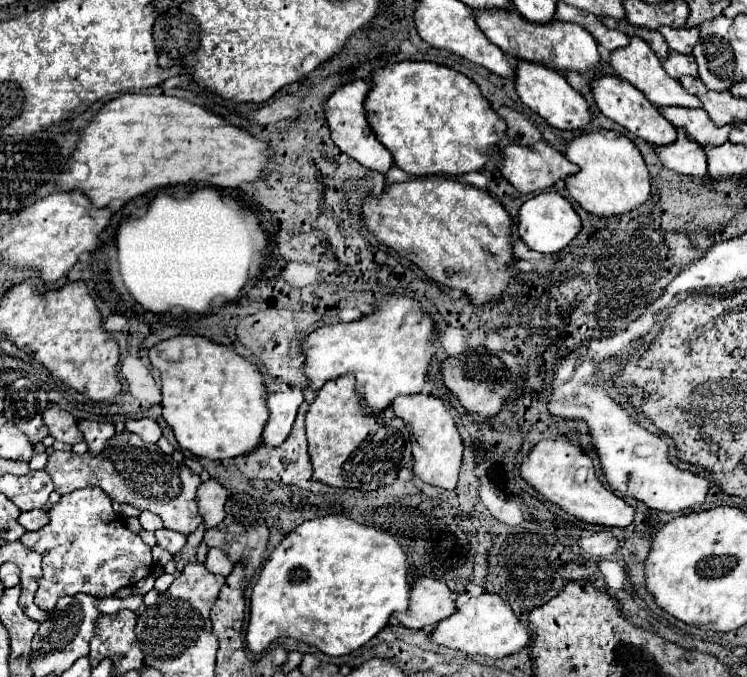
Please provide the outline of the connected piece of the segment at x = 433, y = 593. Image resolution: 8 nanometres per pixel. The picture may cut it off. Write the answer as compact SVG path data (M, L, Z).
M419 577L411 587L407 613L393 613L399 625L407 629L431 629L455 611L453 593L445 583L431 577Z

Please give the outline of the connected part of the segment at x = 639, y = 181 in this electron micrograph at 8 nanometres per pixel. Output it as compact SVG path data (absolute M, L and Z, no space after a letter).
M607 129L585 131L567 143L565 157L571 163L579 165L579 171L565 179L565 187L569 195L585 211L593 215L611 217L611 215L627 213L643 205L651 193L651 179L649 179L647 165L635 143L623 133L607 131Z

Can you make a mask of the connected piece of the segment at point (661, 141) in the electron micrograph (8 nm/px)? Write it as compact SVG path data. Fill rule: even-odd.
M599 75L591 81L591 93L595 97L597 107L601 109L601 113L605 117L623 125L625 129L629 129L633 135L645 139L647 143L651 143L651 145L669 145L669 143L673 143L673 137L677 137L677 129L657 111L657 107L653 107L647 101L647 97L639 89L635 89L625 79L615 77L615 75Z

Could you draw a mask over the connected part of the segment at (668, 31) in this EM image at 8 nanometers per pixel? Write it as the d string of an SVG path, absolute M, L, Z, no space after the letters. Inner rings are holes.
M661 27L659 33L665 37L669 49L677 51L677 53L691 53L697 39L699 39L699 29L697 27L681 27L681 29L673 29L673 27Z

